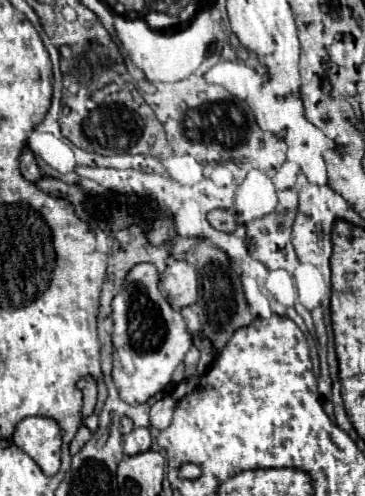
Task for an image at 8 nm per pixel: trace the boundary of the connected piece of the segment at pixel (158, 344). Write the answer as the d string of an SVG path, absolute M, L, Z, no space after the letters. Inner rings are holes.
M136 263L128 271L120 293L112 299L112 323L114 323L114 329L112 329L112 347L114 347L112 379L114 379L114 385L126 403L130 403L130 405L146 403L152 395L156 395L158 391L164 391L164 387L172 381L174 369L182 363L184 355L192 347L192 337L186 329L186 321L182 319L182 315L178 311L174 311L170 307L170 303L160 293L158 271L152 263Z

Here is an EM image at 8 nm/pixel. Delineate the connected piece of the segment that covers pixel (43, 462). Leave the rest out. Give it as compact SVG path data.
M26 417L16 423L10 441L28 453L46 475L58 473L60 467L60 429L46 417Z

